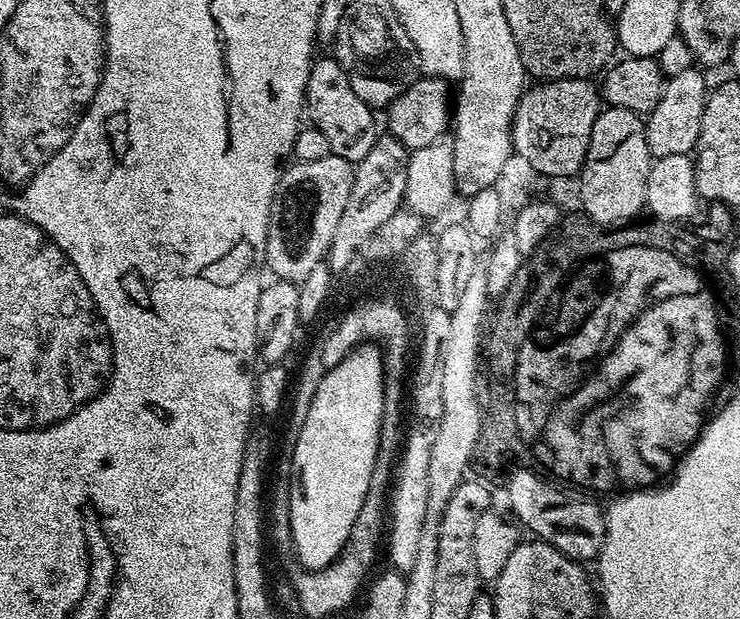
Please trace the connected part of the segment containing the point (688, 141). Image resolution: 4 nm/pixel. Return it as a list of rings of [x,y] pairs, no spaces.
[[[693,66],[682,70],[682,74],[674,74],[664,81],[662,98],[658,98],[658,106],[647,113],[644,129],[646,142],[650,146],[653,157],[670,154],[689,155],[697,147],[699,132],[702,130],[703,108],[706,106],[710,84],[704,81],[699,67]]]

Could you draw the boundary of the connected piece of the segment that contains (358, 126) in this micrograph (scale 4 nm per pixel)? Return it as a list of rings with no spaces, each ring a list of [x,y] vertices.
[[[331,55],[313,59],[312,69],[304,91],[304,112],[310,119],[311,127],[322,130],[326,142],[330,142],[332,155],[346,158],[346,162],[356,165],[366,154],[370,154],[370,146],[378,139],[376,120],[373,109],[368,107],[358,94],[354,94],[354,86],[350,86],[350,78],[346,78],[346,70]]]

